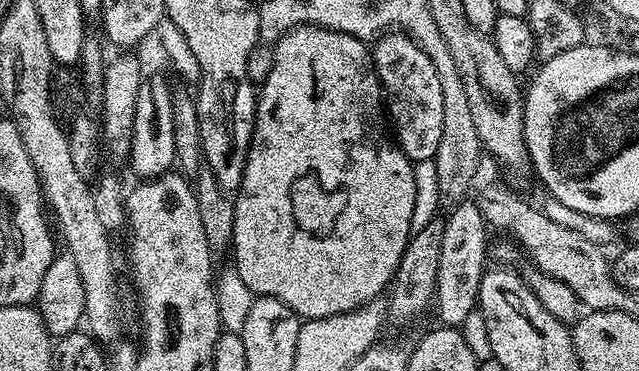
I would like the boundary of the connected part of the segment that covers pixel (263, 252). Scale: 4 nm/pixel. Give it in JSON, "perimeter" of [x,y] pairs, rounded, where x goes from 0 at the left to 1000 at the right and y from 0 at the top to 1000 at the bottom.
{"perimeter":[[[473,65],[438,100],[427,121],[429,164],[404,248],[404,305],[397,321],[397,358],[382,447],[377,504],[366,547],[366,647],[363,714],[399,801],[424,798],[444,814],[473,863],[495,863],[524,852],[527,841],[549,841],[579,809],[593,806],[612,774],[617,736],[626,717],[635,658],[643,647],[640,612],[651,542],[648,442],[631,415],[607,342],[607,302],[601,288],[598,224],[585,186],[581,132],[567,113],[523,119],[526,92],[516,75]]]}

